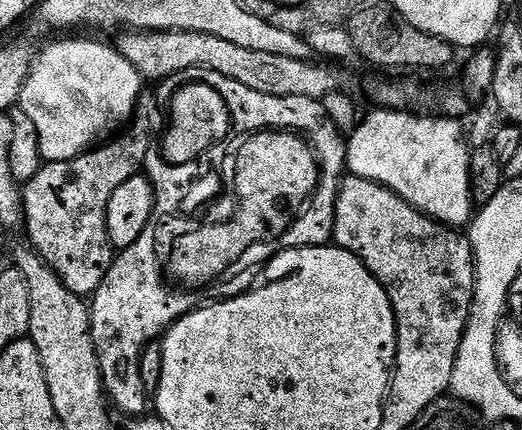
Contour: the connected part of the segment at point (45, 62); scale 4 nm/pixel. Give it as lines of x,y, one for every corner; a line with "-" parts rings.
62,39
37,52
24,81
20,106
24,113
28,113
32,125
36,125
36,137
40,137
43,160
46,163
63,163
91,150
99,140
111,134
109,131
113,127
120,126
126,118
129,120
138,107
139,95
143,94
142,86
142,74
113,46
105,47
90,39

